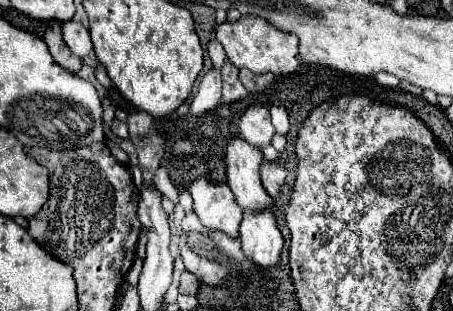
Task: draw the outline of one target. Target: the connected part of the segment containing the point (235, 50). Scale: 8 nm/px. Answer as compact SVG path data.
M241 16L237 22L223 22L215 30L217 40L225 48L225 54L237 68L249 68L255 74L273 72L273 74L291 74L299 66L297 36L273 28L265 18L259 16Z

